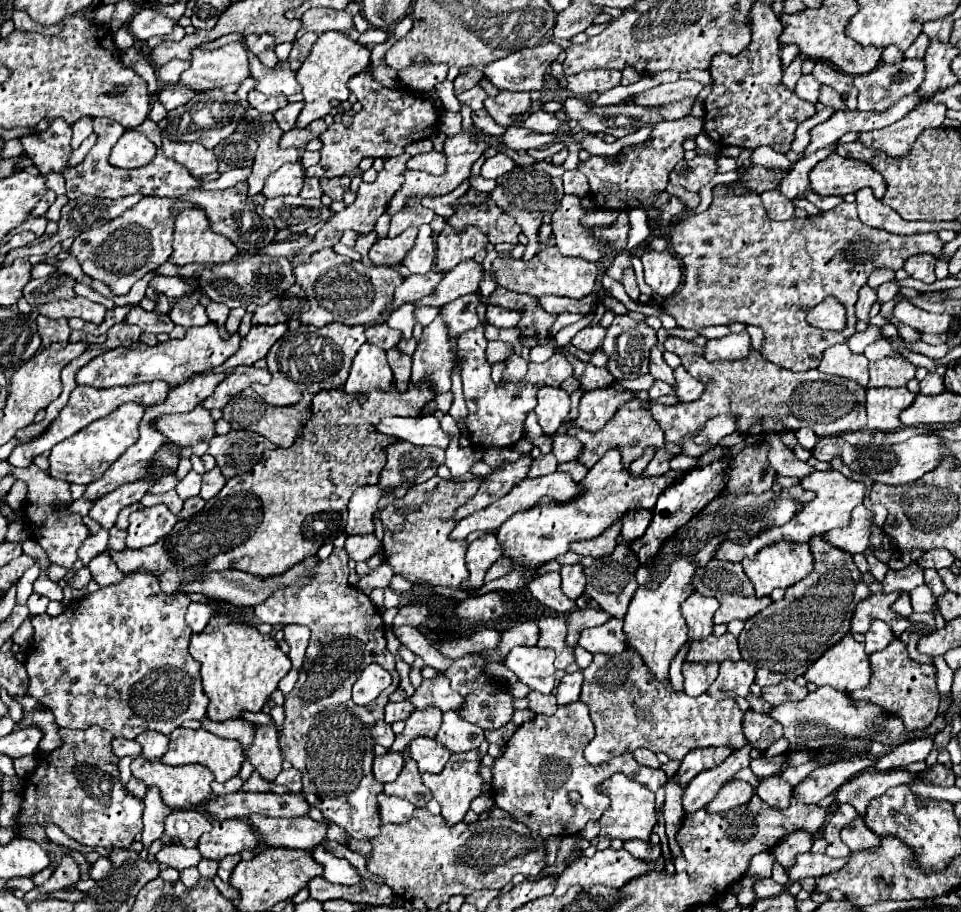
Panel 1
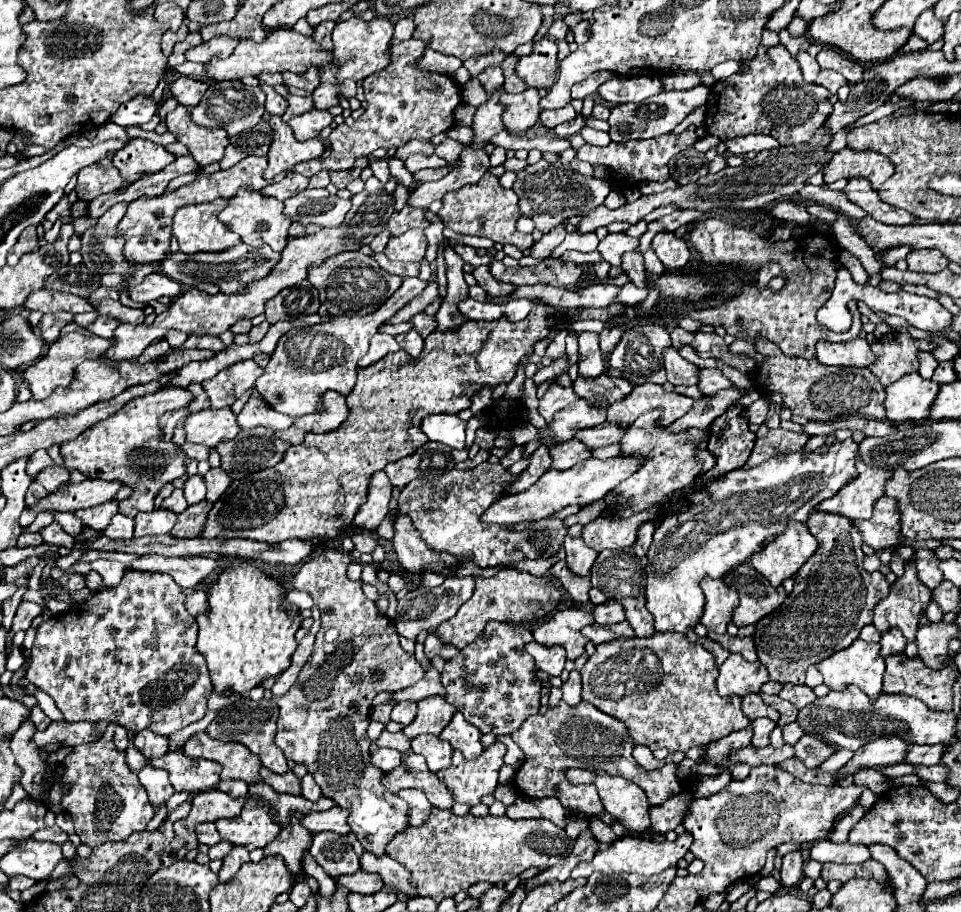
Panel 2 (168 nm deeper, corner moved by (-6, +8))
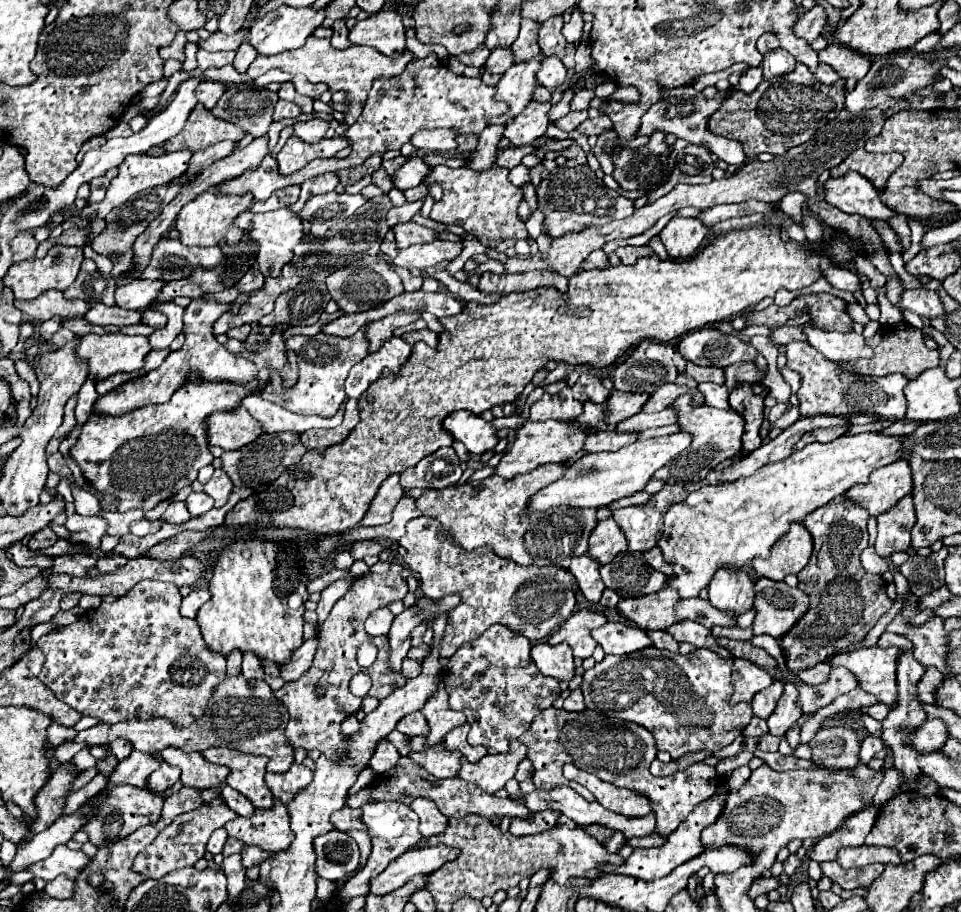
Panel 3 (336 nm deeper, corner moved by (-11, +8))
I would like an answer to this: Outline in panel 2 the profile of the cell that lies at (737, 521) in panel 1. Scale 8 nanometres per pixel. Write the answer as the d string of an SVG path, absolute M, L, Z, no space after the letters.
M852 438L844 442L834 442L830 450L818 448L802 460L800 450L786 456L776 456L766 460L756 468L738 468L726 476L726 480L718 480L718 484L710 484L706 492L698 492L690 496L690 504L676 512L674 516L666 516L656 526L654 542L648 548L648 566L646 566L646 608L654 616L654 628L660 632L682 632L686 634L694 628L704 612L704 594L700 582L704 578L720 578L730 568L742 564L750 554L758 552L758 548L780 534L790 520L806 522L810 512L822 500L834 496L846 482L856 476L854 462L858 460L858 444Z

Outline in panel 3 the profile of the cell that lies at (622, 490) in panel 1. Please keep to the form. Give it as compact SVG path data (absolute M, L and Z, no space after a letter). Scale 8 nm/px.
M685 394L679 400L675 400L673 408L677 408L679 412L679 426L681 430L687 430L693 434L693 442L687 448L687 452L679 454L675 460L667 462L667 466L663 466L655 478L663 480L663 482L671 482L671 464L673 464L673 484L683 484L683 486L691 486L701 482L719 462L727 460L727 458L735 458L741 452L741 436L745 430L745 420L743 416L739 416L739 412L727 408L727 410L717 410L711 408L707 404L693 404L693 394Z

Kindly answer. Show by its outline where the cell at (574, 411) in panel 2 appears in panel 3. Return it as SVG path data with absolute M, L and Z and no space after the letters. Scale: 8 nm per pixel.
M547 420L543 424L527 422L523 428L519 428L515 432L515 442L503 454L501 462L495 466L495 474L505 480L511 480L519 474L527 474L527 472L535 470L537 466L543 466L549 462L567 462L583 448L583 442L585 442L583 432L575 432L575 428L571 428L571 422L567 422L567 424L555 422L555 420Z

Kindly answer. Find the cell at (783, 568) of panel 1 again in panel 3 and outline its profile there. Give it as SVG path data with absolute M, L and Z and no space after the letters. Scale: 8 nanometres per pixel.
M793 522L789 532L775 542L769 558L753 560L753 570L763 578L783 580L787 574L797 574L807 566L811 550L811 534L803 524Z

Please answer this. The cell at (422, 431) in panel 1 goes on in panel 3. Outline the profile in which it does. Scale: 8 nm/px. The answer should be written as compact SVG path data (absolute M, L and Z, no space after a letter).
M457 410L447 416L445 428L453 432L455 440L463 442L471 454L485 454L493 450L499 442L497 430L481 416L475 416L469 410Z

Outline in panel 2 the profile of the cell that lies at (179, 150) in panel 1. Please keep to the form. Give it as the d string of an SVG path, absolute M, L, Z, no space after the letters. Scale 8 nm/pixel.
M178 106L166 116L166 126L174 132L178 142L182 142L192 158L204 168L208 164L220 162L224 158L224 148L228 144L228 134L222 128L202 128L196 126L186 116L186 106Z

